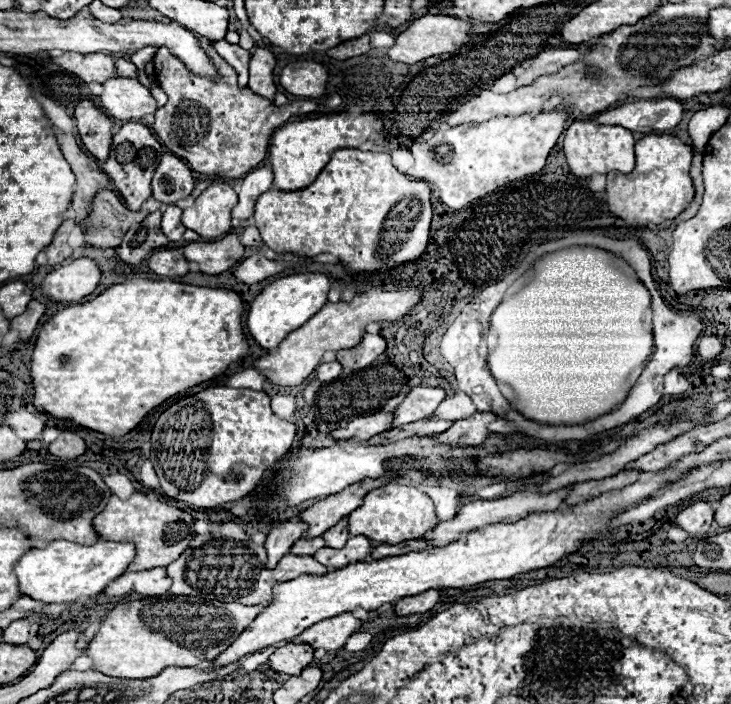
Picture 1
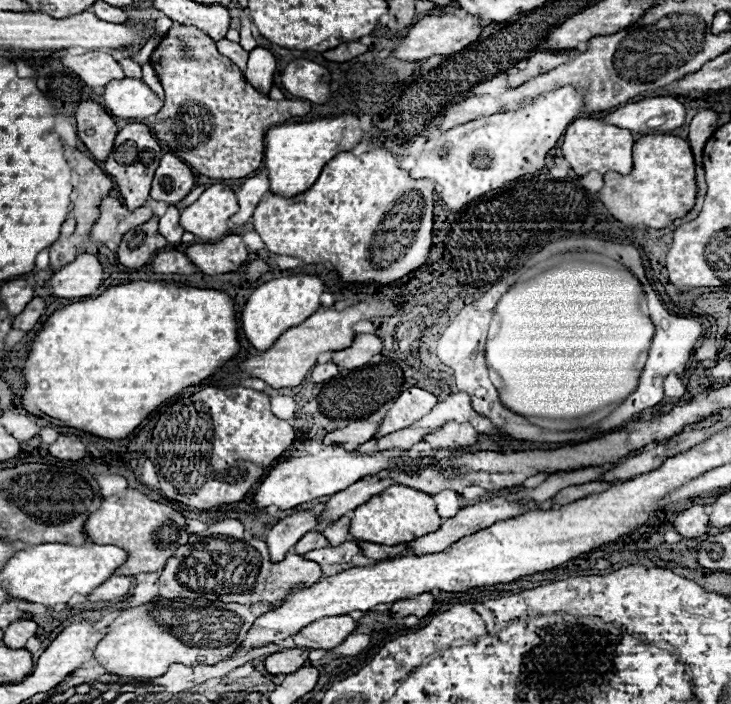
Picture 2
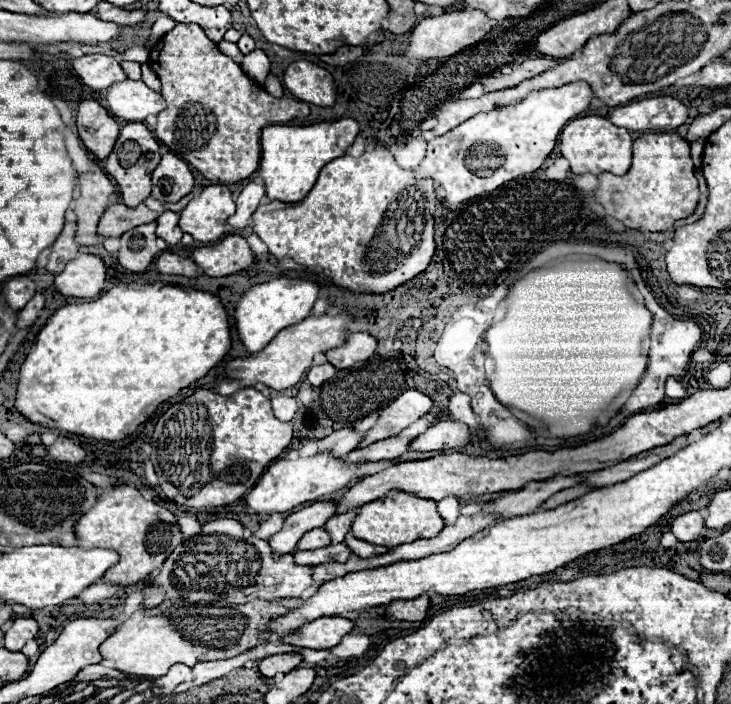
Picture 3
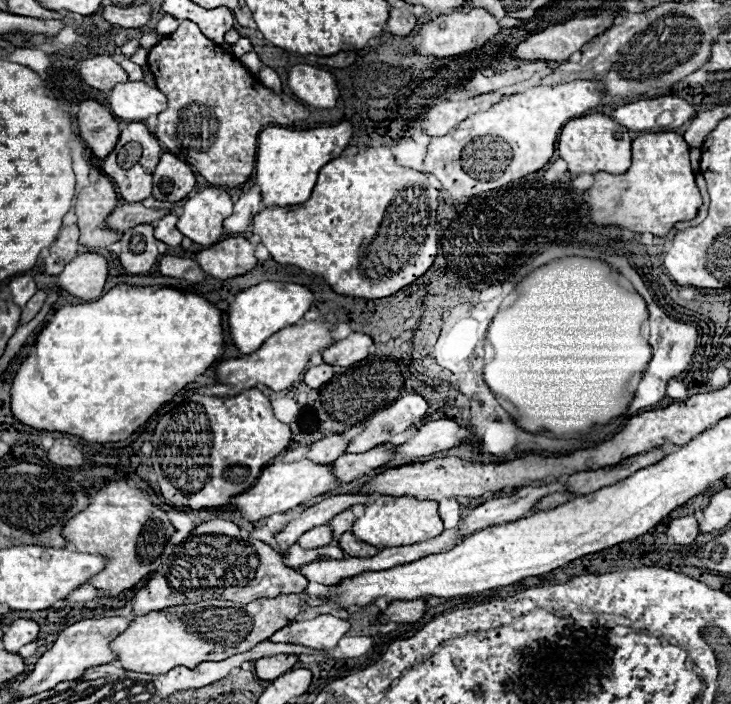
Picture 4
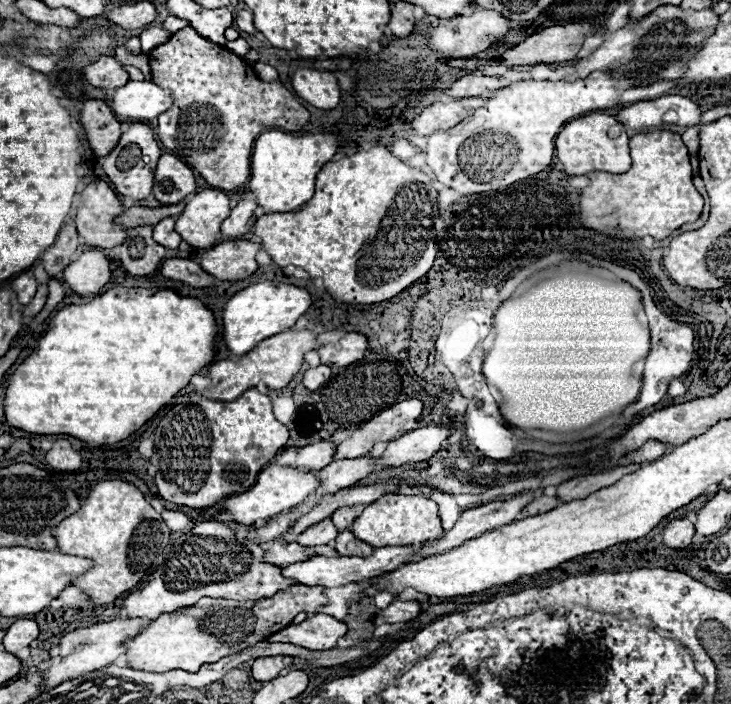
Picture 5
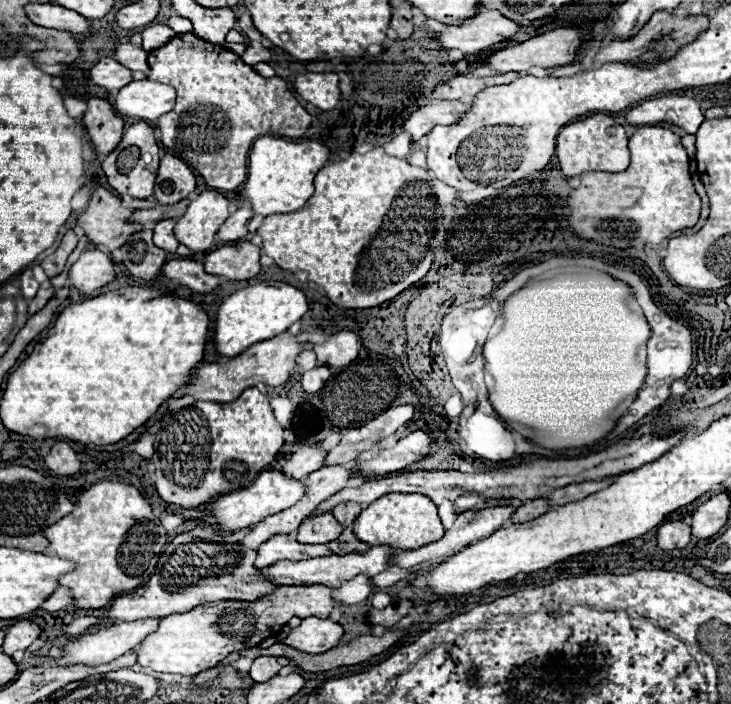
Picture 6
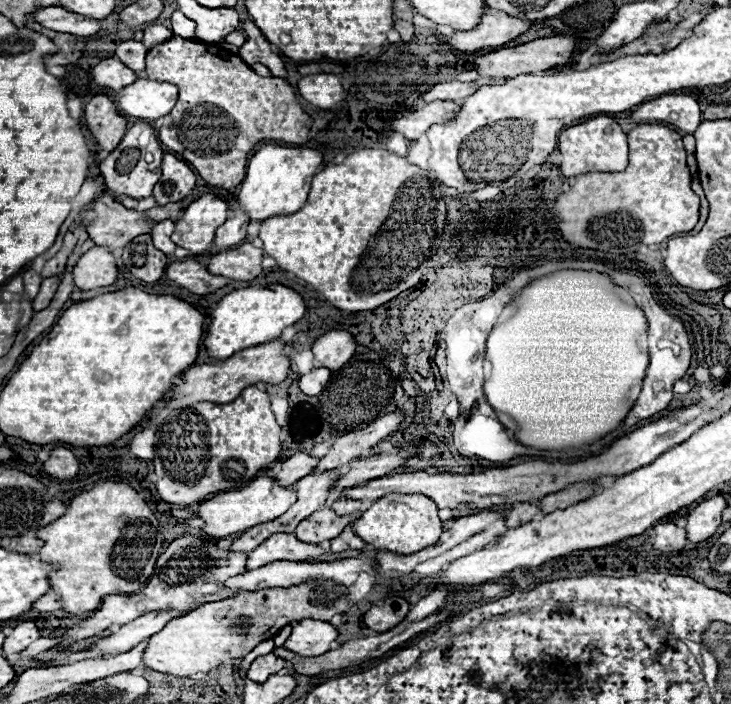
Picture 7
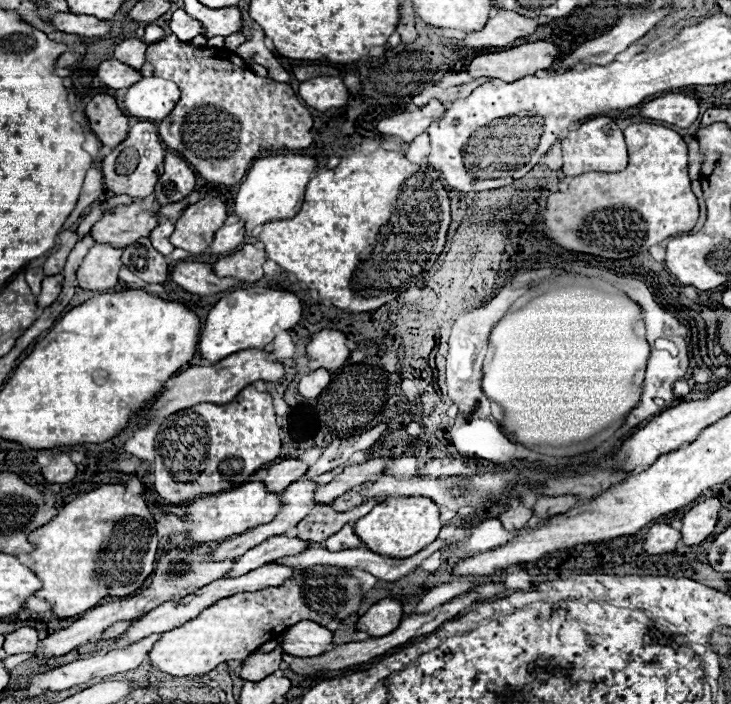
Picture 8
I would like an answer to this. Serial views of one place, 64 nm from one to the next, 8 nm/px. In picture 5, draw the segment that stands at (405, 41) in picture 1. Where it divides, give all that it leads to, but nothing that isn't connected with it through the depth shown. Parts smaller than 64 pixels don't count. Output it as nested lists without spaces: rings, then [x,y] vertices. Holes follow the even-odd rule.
[[[474,10],[470,16],[454,16],[448,20],[440,20],[440,24],[436,28],[430,28],[428,32],[428,48],[434,52],[442,52],[442,54],[452,54],[452,52],[460,52],[460,56],[472,56],[476,52],[486,50],[492,42],[496,42],[500,36],[504,36],[508,32],[508,20],[502,18],[498,12],[494,10]]]

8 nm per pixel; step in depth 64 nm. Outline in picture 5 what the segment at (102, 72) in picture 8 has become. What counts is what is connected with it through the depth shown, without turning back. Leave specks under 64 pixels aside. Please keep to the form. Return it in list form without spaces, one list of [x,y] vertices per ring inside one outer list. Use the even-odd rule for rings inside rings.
[[[100,56],[96,62],[84,68],[84,78],[96,88],[112,92],[128,82],[128,72],[114,56]]]

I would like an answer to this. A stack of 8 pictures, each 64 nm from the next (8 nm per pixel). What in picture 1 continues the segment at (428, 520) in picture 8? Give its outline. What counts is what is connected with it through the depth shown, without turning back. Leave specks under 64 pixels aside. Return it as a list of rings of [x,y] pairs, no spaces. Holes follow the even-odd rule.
[[[386,484],[368,492],[368,496],[364,496],[362,506],[348,516],[350,536],[364,534],[380,544],[400,544],[404,540],[422,538],[424,532],[428,532],[436,524],[438,518],[434,514],[432,500],[414,486],[404,486],[404,484]]]

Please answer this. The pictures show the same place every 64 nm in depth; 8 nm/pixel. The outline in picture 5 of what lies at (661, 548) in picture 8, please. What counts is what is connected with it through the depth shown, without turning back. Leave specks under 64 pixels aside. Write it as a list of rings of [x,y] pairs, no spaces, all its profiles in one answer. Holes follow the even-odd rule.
[[[688,518],[672,520],[664,528],[664,544],[670,548],[686,548],[692,542],[694,534],[696,534],[696,528]]]

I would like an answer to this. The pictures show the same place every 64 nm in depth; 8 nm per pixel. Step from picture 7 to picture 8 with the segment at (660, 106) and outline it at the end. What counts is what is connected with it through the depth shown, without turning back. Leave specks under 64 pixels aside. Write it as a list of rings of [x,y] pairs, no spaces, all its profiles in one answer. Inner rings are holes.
[[[664,94],[660,98],[654,98],[646,102],[640,110],[638,116],[642,118],[652,118],[652,120],[662,120],[668,124],[674,124],[678,128],[690,128],[700,112],[698,112],[698,102],[686,94]]]

